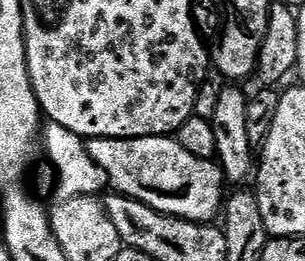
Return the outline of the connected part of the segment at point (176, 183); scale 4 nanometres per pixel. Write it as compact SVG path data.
M134 136L119 140L87 141L92 161L104 172L107 183L121 196L149 204L167 216L207 224L221 215L226 181L219 163L194 158L172 136Z

